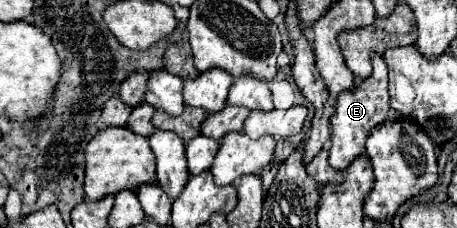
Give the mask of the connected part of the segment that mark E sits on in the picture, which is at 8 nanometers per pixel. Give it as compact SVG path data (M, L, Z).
M372 54L372 74L364 78L352 90L344 90L334 104L334 116L330 118L332 124L332 148L330 148L330 166L336 170L344 170L356 156L364 152L364 142L370 130L382 124L390 112L390 96L388 96L388 68L380 54Z

